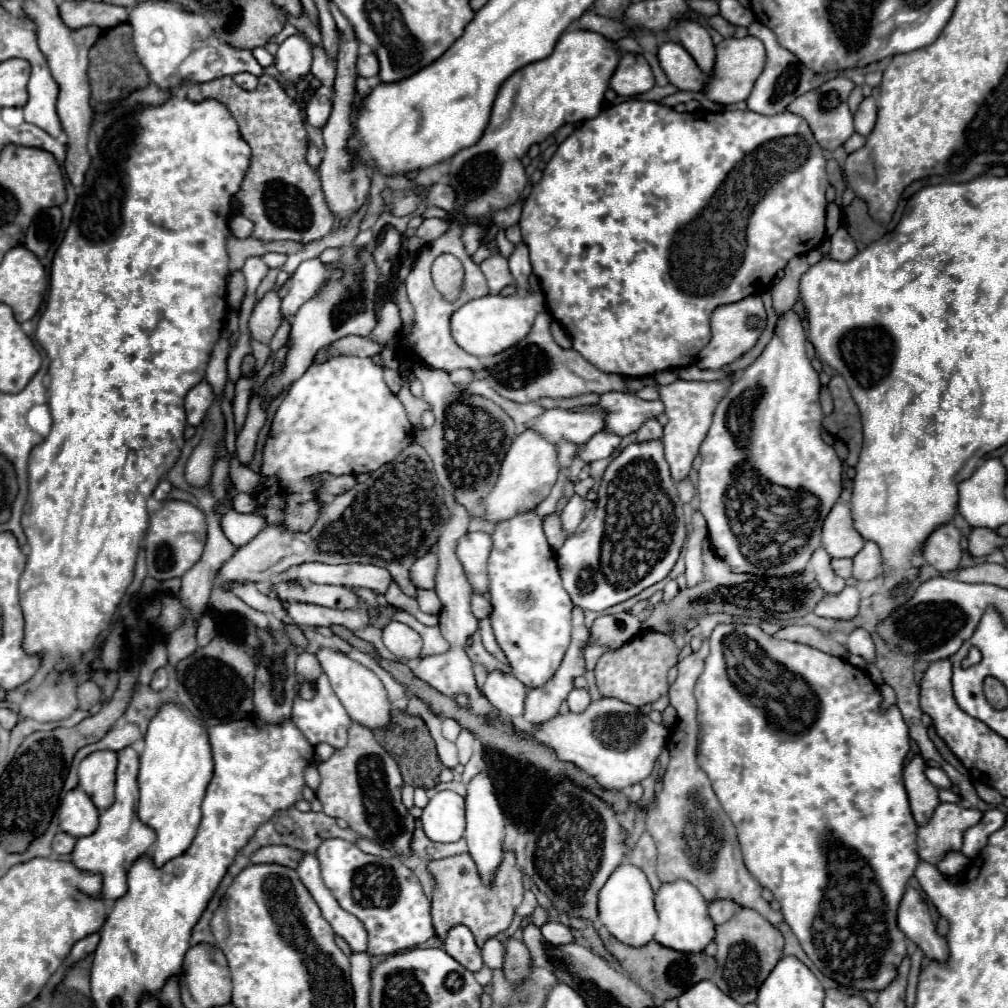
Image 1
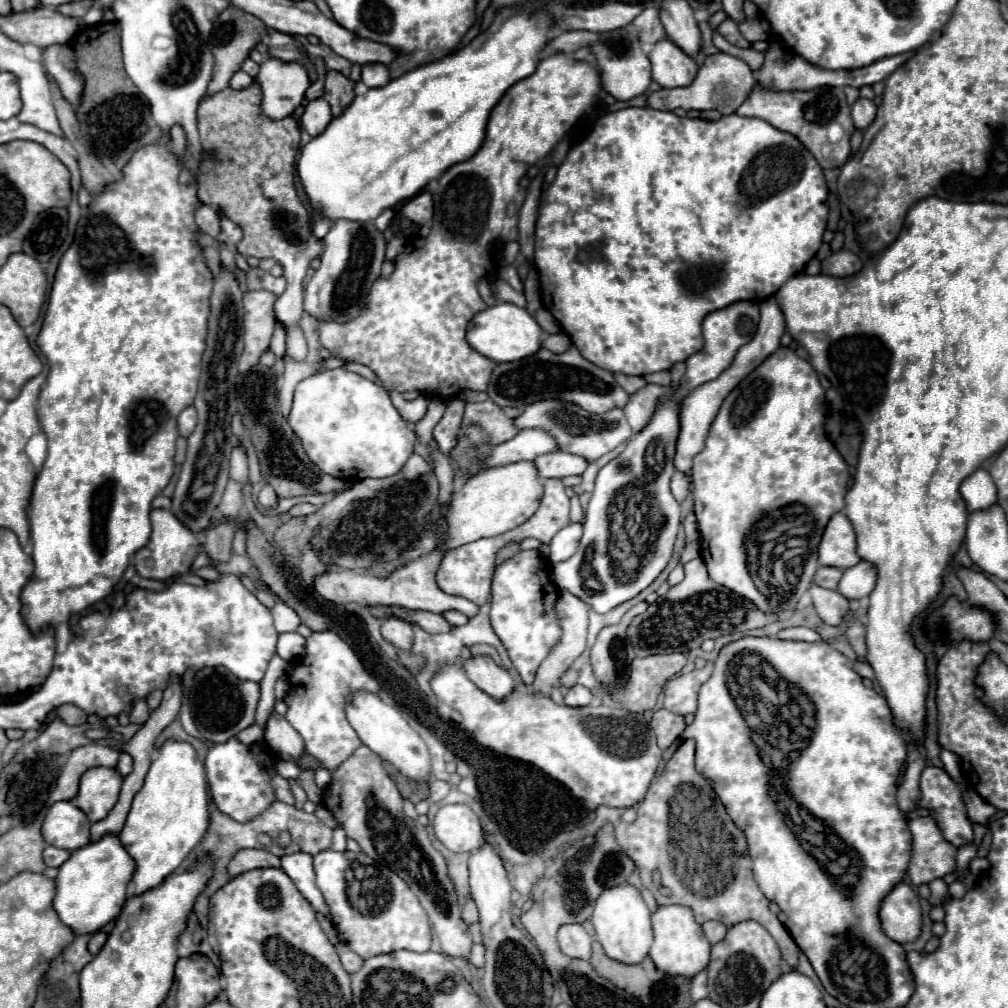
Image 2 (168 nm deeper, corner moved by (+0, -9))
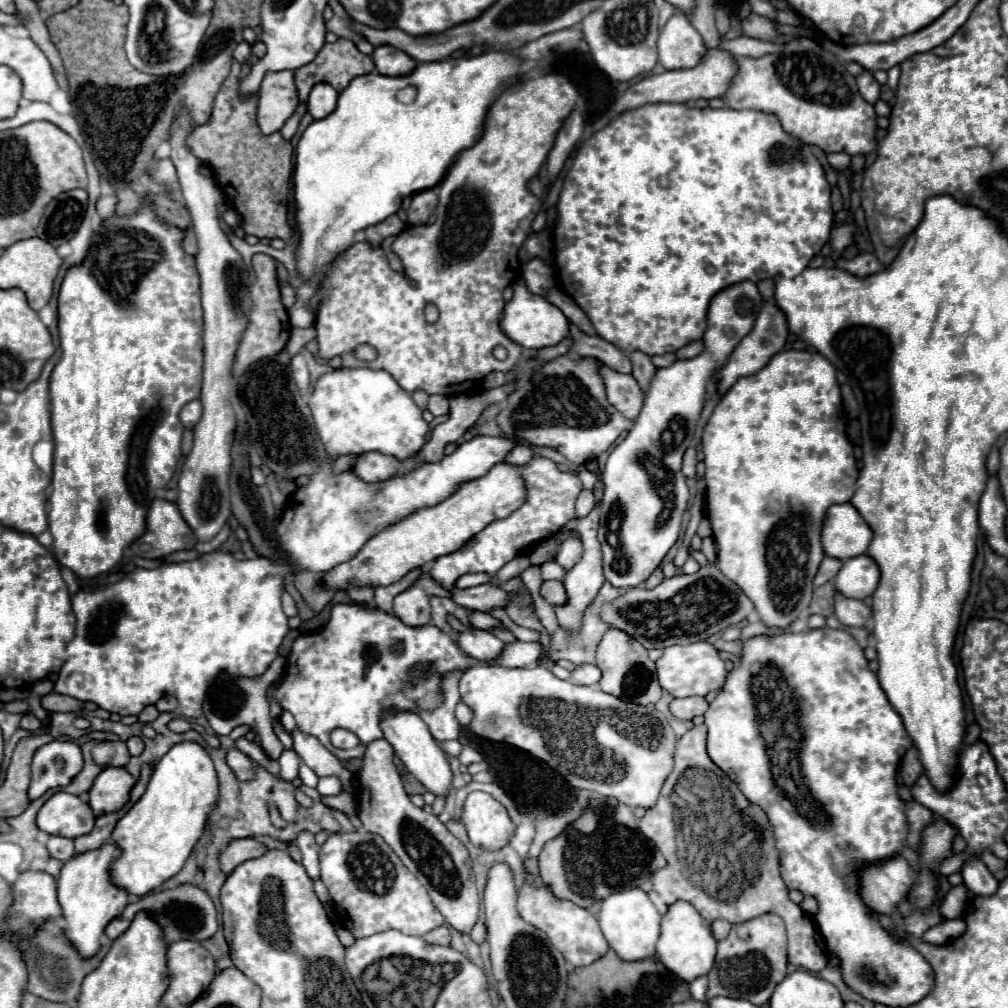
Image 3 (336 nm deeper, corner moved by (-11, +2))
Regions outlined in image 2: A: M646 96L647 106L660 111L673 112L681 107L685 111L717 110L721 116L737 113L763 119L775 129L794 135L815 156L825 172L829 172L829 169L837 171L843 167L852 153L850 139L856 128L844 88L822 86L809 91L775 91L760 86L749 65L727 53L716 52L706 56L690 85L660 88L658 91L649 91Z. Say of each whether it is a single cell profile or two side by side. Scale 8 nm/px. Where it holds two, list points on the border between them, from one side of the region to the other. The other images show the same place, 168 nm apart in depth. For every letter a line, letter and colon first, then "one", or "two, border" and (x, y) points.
A: two, border (755, 81), (746, 97), (735, 110), (736, 112)

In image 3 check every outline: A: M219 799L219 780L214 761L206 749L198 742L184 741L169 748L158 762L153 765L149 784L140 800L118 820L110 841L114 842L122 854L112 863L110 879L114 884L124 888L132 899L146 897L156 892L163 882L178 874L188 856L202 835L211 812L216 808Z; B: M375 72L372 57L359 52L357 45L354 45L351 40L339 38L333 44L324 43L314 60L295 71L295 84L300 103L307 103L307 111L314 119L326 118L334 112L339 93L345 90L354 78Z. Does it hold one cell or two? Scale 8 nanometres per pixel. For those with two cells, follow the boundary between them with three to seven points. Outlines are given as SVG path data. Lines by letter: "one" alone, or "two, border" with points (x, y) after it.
A: one
B: two, border (338, 93), (329, 83), (318, 82), (309, 91), (306, 99), (307, 102)

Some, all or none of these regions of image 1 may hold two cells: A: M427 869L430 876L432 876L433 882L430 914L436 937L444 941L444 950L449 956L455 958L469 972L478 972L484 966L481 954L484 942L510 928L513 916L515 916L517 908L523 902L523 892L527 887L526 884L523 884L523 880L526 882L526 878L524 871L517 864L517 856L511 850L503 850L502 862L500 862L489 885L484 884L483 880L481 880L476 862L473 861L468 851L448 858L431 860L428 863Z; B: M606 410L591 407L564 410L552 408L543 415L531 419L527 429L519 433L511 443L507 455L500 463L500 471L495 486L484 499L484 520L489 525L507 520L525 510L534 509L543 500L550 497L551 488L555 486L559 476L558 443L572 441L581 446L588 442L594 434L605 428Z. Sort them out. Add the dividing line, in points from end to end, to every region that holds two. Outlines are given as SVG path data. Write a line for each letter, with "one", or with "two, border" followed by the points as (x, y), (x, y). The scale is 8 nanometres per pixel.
A: two, border (443, 939), (453, 926), (462, 924), (472, 934), (476, 945), (480, 949)
B: two, border (527, 429), (533, 429), (542, 437), (557, 445)

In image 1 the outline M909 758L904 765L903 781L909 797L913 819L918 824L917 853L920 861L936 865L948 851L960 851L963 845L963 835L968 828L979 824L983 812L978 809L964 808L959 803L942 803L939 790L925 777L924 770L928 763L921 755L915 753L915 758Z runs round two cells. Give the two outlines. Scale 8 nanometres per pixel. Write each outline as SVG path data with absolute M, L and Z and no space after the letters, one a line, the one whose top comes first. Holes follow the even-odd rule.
M921 755L909 758L904 765L903 781L909 797L913 819L918 827L925 826L932 820L936 809L942 804L939 790L925 777L924 770L928 763Z
M942 803L932 820L918 827L917 853L920 861L936 865L948 851L960 851L963 835L968 828L979 824L983 812L964 808L959 803Z

